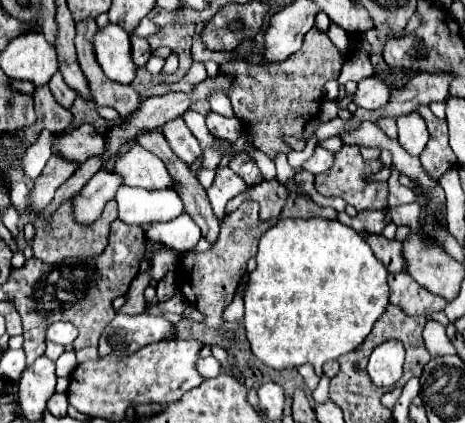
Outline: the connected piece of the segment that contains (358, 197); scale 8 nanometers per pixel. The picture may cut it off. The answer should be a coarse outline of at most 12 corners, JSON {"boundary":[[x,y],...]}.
{"boundary":[[344,144],[314,184],[356,210],[386,208],[388,184],[370,182],[384,164]]}

